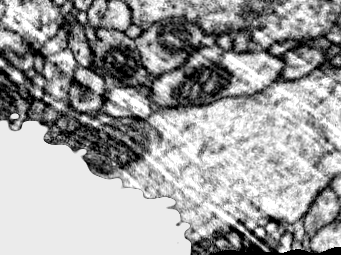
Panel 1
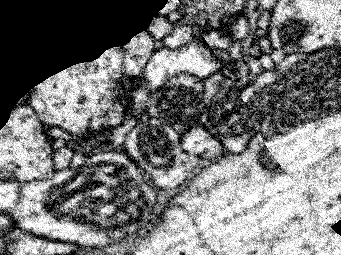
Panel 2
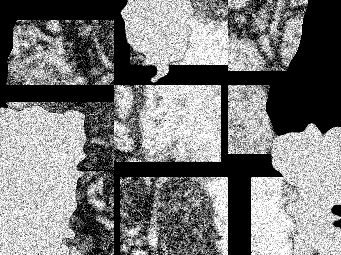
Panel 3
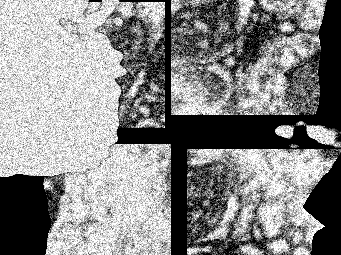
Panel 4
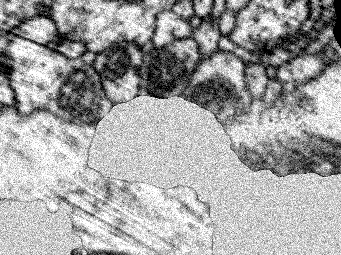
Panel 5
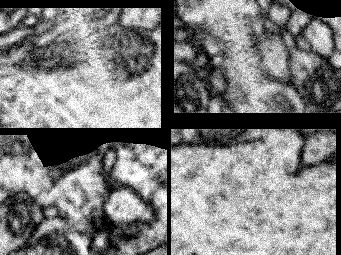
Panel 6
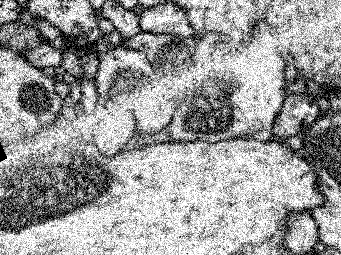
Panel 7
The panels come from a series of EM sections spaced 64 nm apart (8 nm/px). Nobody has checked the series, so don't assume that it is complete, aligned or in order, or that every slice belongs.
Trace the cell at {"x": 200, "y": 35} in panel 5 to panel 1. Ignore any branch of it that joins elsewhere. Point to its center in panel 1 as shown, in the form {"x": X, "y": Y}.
{"x": 78, "y": 45}

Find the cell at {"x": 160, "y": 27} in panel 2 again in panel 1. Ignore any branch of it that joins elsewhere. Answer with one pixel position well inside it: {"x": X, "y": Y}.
{"x": 82, "y": 0}

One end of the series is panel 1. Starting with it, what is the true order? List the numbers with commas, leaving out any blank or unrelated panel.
1, 6, 5, 7, 4, 3, 2

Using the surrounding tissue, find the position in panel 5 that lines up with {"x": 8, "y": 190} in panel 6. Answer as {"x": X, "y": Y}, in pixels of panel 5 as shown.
{"x": 133, "y": 34}

